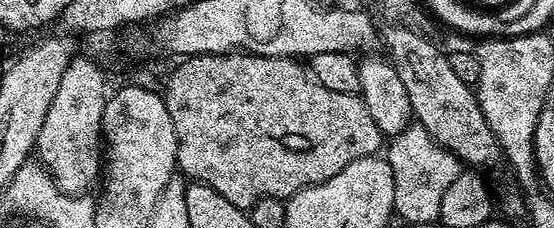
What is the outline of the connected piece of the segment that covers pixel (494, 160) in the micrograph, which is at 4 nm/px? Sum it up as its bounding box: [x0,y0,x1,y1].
[381,23,501,167]

